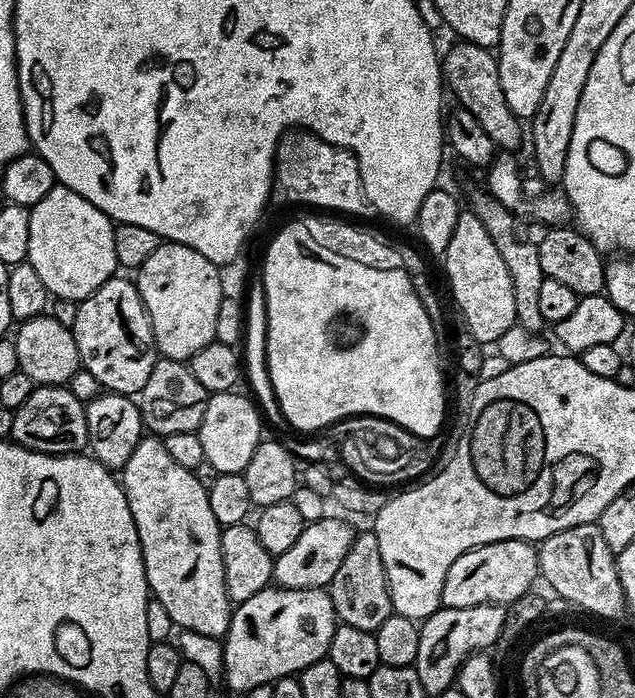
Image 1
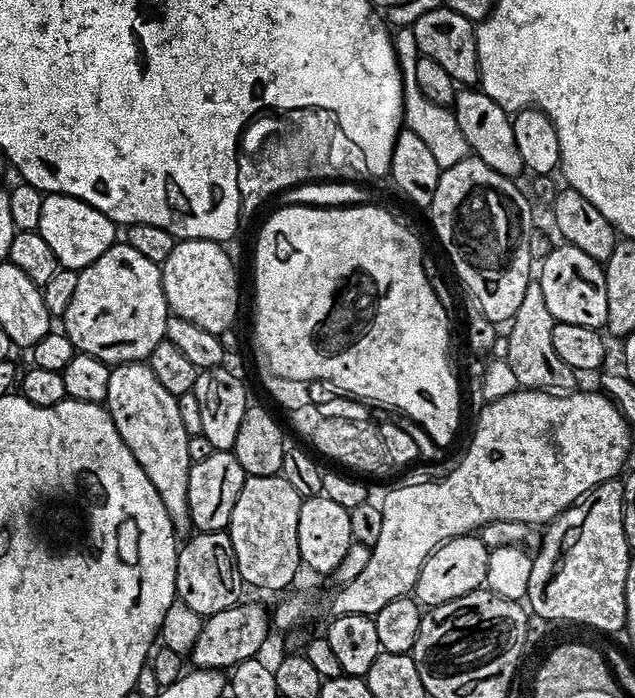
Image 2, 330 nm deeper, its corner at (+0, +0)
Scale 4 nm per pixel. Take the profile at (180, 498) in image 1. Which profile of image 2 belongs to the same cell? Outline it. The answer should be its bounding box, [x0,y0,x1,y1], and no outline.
[106,362,194,533]

